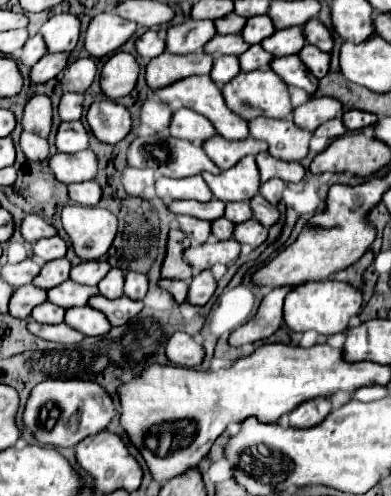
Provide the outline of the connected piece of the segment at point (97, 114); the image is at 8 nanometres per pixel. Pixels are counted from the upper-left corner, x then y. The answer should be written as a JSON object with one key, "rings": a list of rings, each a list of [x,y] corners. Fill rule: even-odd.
{"rings":[[[112,100],[94,102],[88,108],[86,120],[94,136],[106,144],[120,142],[130,132],[130,126],[132,126],[130,112],[122,104],[112,102]]]}

